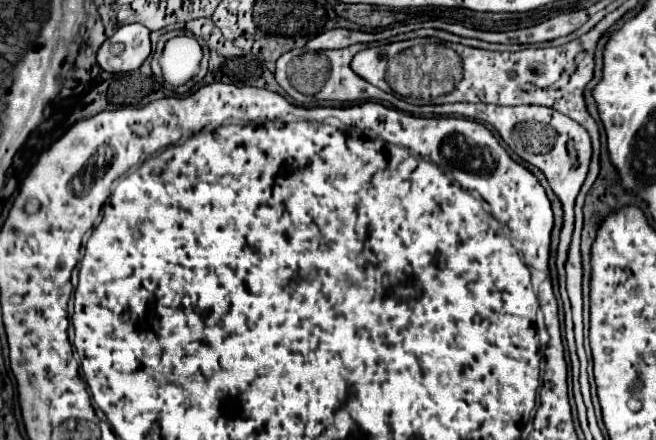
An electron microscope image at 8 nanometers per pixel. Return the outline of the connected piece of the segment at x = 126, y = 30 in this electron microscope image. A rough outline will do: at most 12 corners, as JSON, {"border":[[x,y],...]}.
{"border":[[126,24],[98,50],[102,70],[140,68],[150,54],[150,30]]}

